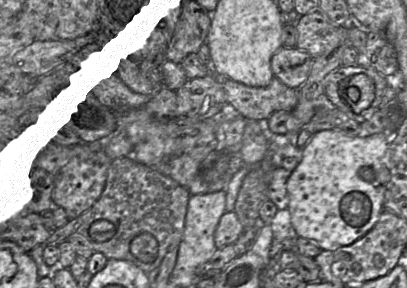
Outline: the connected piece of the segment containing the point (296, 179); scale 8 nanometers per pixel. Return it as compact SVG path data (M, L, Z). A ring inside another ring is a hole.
M325 125L312 135L286 183L290 223L298 237L310 240L321 250L335 250L350 245L371 229L384 209L384 192L390 179L389 163L386 162L389 138L390 136L385 133L366 137L350 135L332 125ZM363 166L372 168L374 172L372 181L359 177L358 171Z

